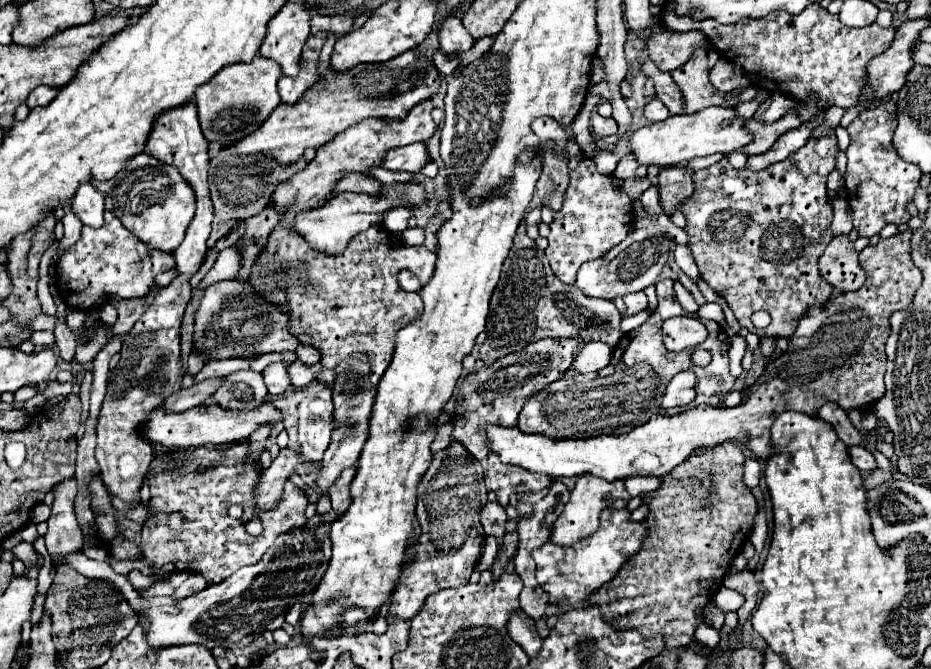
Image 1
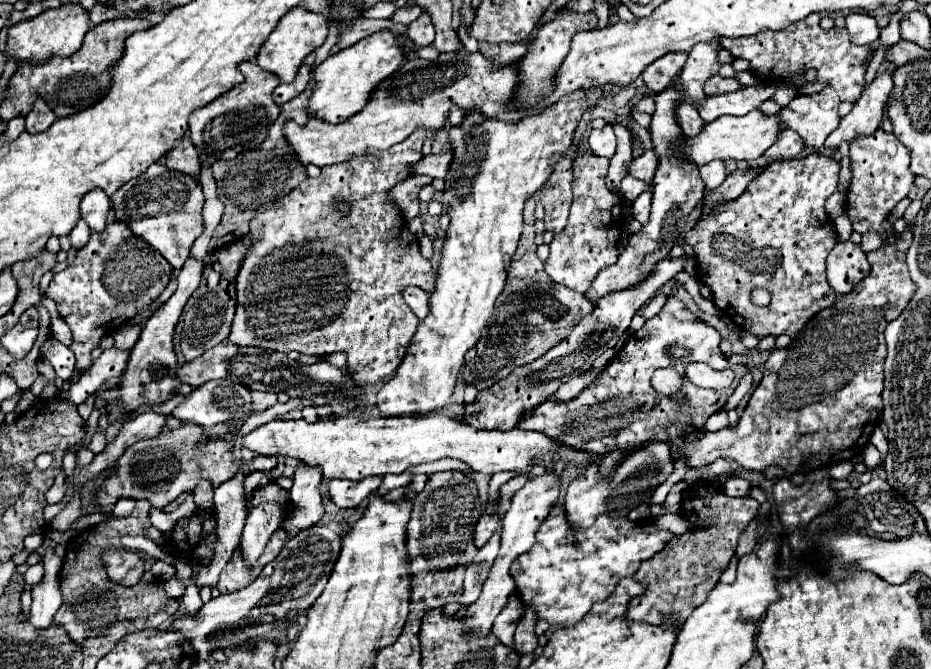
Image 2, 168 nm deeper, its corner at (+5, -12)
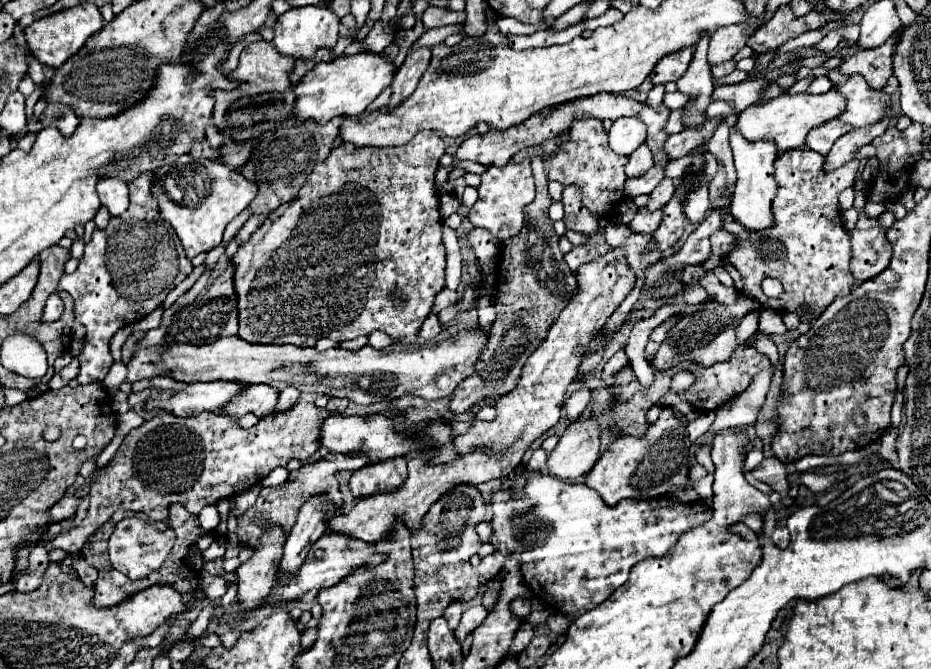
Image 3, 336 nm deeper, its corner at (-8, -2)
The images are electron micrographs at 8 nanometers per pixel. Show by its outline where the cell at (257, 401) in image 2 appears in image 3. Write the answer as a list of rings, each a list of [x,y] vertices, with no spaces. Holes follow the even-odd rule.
[[[252,384],[242,394],[234,396],[226,406],[220,408],[220,414],[242,418],[244,414],[256,414],[258,418],[264,418],[266,414],[272,414],[276,410],[278,402],[278,390],[266,386],[266,384]]]

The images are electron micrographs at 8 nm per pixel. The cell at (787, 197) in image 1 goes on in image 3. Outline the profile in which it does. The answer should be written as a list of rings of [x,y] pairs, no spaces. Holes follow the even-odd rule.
[[[808,148],[784,152],[776,160],[776,174],[774,174],[776,182],[778,182],[778,194],[776,194],[774,204],[772,204],[774,218],[776,218],[774,228],[762,230],[762,232],[750,232],[744,226],[740,226],[736,220],[724,222],[724,230],[732,232],[738,238],[738,246],[722,262],[726,272],[732,276],[736,290],[742,296],[758,298],[760,304],[768,304],[780,314],[794,312],[794,310],[806,306],[810,312],[800,316],[806,322],[810,322],[820,312],[824,312],[824,308],[836,296],[846,296],[856,286],[856,278],[850,272],[850,238],[848,238],[848,232],[846,232],[846,228],[842,224],[842,214],[838,210],[838,196],[840,196],[842,190],[854,186],[860,162],[858,160],[850,160],[850,162],[846,162],[844,166],[840,166],[834,172],[824,172],[822,166],[824,166],[824,156],[818,154],[818,152],[812,152]],[[766,276],[776,278],[776,280],[782,282],[784,292],[778,298],[764,296],[760,284],[762,284],[762,280]]]

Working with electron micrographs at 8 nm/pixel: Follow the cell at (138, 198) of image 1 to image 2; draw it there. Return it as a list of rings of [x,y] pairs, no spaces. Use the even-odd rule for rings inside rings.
[[[151,164],[143,176],[137,180],[129,180],[121,190],[111,196],[111,208],[115,218],[125,222],[131,232],[153,246],[161,256],[179,270],[189,256],[189,250],[195,238],[203,232],[203,192],[201,184],[181,172],[173,172],[163,164]]]

